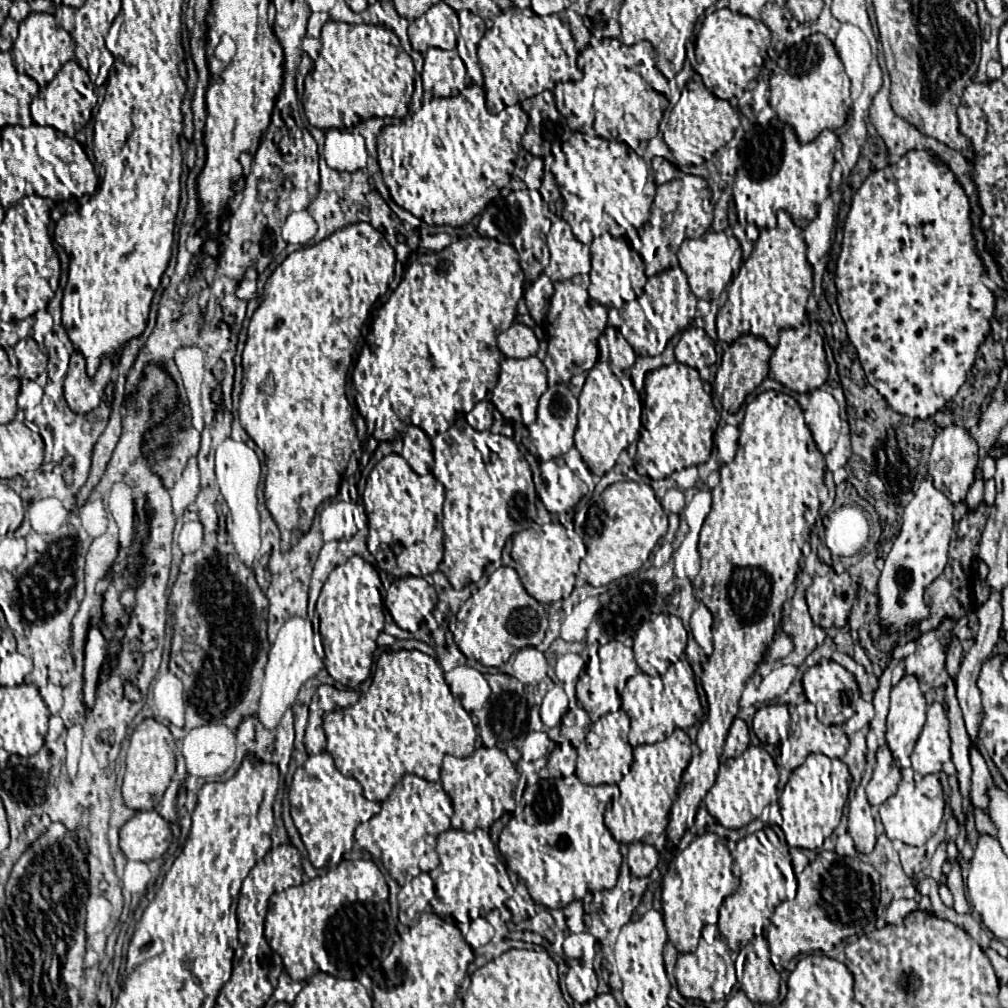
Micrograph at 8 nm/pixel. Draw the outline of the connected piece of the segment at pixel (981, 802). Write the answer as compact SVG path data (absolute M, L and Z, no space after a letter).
M973 747L971 749L971 765L973 765L973 777L971 777L971 799L973 807L989 813L989 797L985 797L985 789L989 789L989 769L981 757L981 753Z

